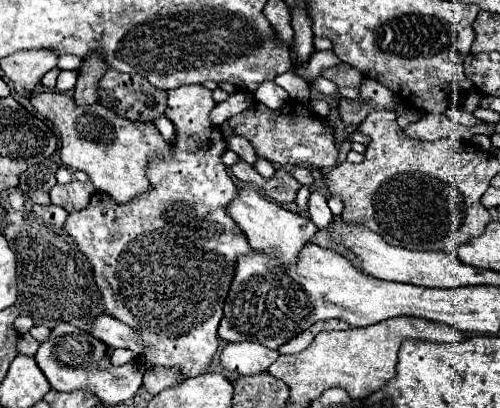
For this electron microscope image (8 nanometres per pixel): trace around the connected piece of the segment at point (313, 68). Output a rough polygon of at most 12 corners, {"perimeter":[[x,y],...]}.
{"perimeter":[[315,51],[301,75],[315,77],[321,69],[339,65],[333,51]]}

